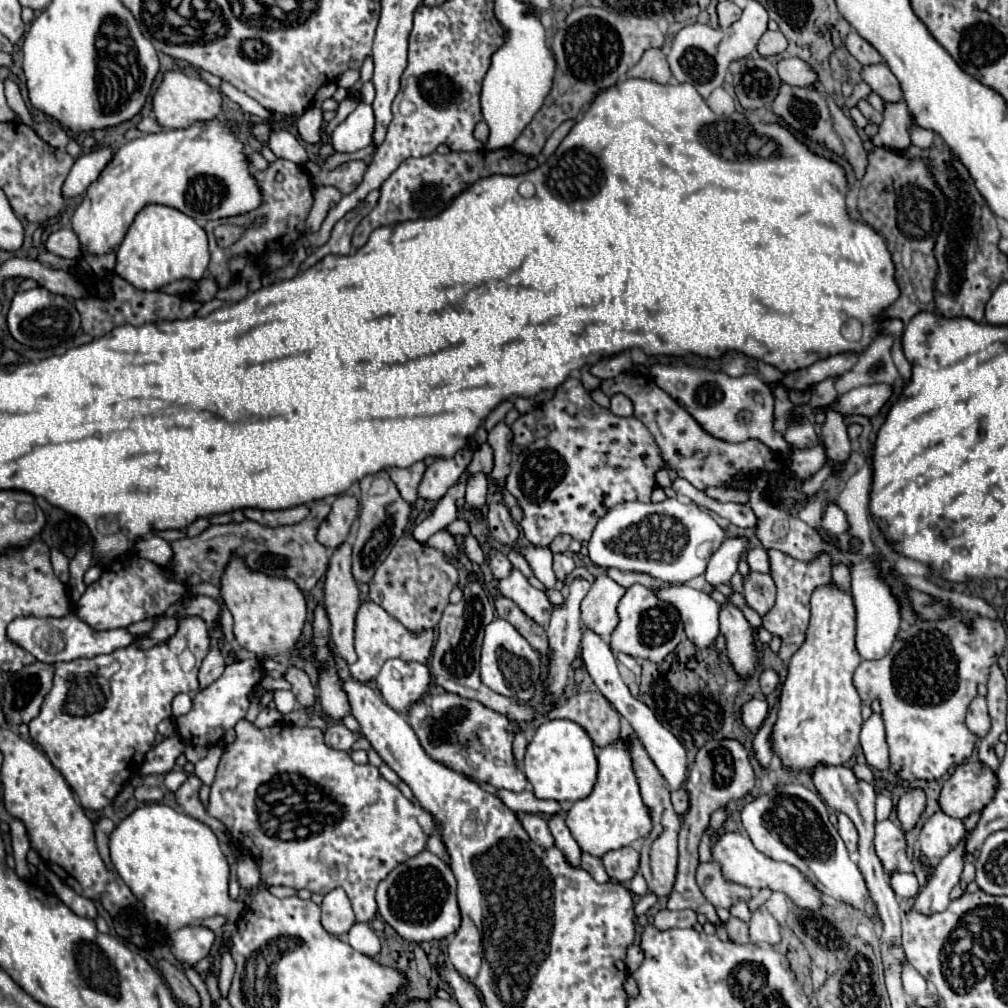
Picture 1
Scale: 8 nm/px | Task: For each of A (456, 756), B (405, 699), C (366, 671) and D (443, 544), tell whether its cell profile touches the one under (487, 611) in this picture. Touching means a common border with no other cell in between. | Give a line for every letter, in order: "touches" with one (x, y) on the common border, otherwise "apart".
A: touches (481, 703)
B: touches (430, 672)
C: touches (432, 647)
D: apart

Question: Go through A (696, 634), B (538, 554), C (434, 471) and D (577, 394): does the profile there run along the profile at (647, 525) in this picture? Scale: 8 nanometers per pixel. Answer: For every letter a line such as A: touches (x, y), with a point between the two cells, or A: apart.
A: touches (676, 583)
B: apart
C: apart
D: touches (608, 510)

